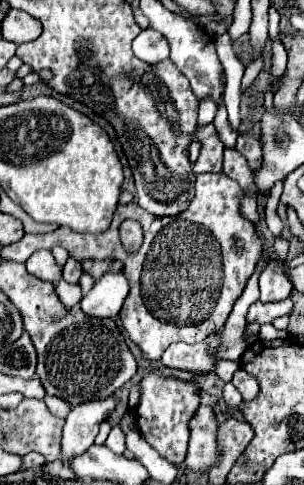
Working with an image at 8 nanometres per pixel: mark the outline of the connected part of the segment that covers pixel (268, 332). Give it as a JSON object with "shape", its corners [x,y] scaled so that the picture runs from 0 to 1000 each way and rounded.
{"shape":[[[891,666],[855,672],[852,697],[868,703],[934,699],[947,695],[941,680],[914,680]]]}

